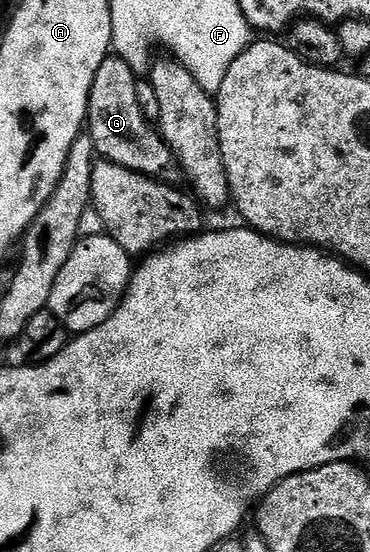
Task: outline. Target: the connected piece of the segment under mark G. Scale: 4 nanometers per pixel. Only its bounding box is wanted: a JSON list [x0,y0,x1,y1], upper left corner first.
[86,57,174,177]

